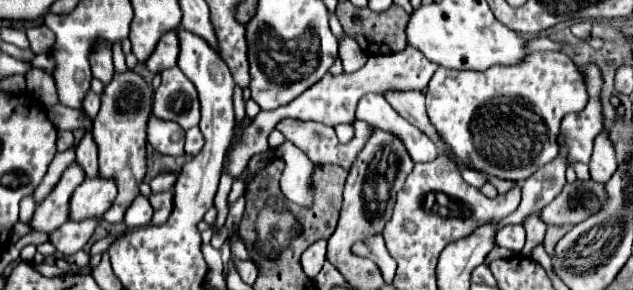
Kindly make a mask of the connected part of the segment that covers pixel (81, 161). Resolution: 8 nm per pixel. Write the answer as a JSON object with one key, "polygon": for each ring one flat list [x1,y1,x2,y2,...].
{"polygon":[[87,131,77,147,77,165,85,171,85,177,97,175,97,145,93,141,93,135]]}

